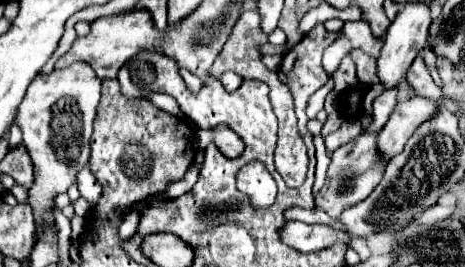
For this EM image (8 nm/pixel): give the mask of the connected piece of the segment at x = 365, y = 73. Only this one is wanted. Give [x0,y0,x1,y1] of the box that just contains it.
[350,50,379,86]

